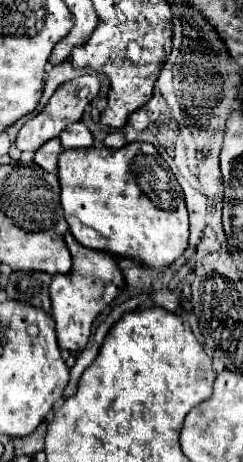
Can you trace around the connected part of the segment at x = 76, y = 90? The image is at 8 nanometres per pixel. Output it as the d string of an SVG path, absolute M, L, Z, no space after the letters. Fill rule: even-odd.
M85 74L85 76L79 76L75 80L69 80L69 82L61 84L55 90L55 94L51 96L51 100L47 102L47 106L37 116L29 118L21 126L21 130L17 134L17 148L23 150L23 152L33 152L33 150L37 150L37 146L41 146L41 142L47 142L49 138L59 136L65 130L65 126L69 126L73 122L79 122L81 116L83 116L85 106L97 96L99 88L101 88L101 82L95 74Z

